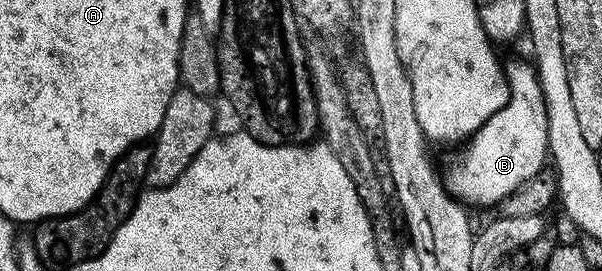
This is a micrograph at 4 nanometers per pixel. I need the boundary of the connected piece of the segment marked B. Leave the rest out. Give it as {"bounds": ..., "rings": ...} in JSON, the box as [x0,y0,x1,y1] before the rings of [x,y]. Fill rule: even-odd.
{"bounds":[445,61,548,206],"rings":[[[524,61],[506,62],[505,72],[511,88],[509,103],[470,137],[459,162],[449,166],[447,173],[445,169],[447,192],[464,206],[498,206],[510,193],[517,191],[525,179],[533,179],[533,175],[544,172],[548,164],[545,99],[534,64]]]}

